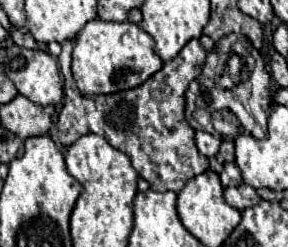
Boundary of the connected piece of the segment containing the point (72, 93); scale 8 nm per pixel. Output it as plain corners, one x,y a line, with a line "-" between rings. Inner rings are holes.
191,39
175,59
169,59
163,63
163,67
151,75
143,85
119,91
111,95
81,95
75,87
75,80
71,73
71,60
73,45
76,41
65,41
58,57
60,72
64,77
63,107
57,117
57,129
59,129
59,141
69,147
75,143
81,135
87,133
99,133
105,135
105,139
117,147
119,151
127,153
135,171
151,185
155,191
171,191
179,193
183,185
203,171
209,169
209,159
203,157
195,145
195,129
185,119
185,91
193,79
201,75
201,67
205,63
205,49
201,47
199,39
-
73,99
89,99
85,101
73,101
-
73,123
85,123
85,125
73,125

